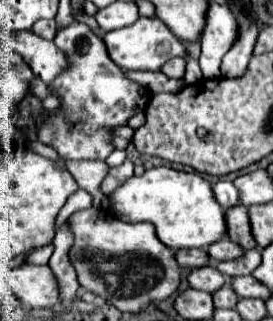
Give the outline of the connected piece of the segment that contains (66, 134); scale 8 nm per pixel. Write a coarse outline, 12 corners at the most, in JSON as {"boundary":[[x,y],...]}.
{"boundary":[[74,21],[54,43],[62,113],[38,123],[60,157],[104,161],[148,93]]}

